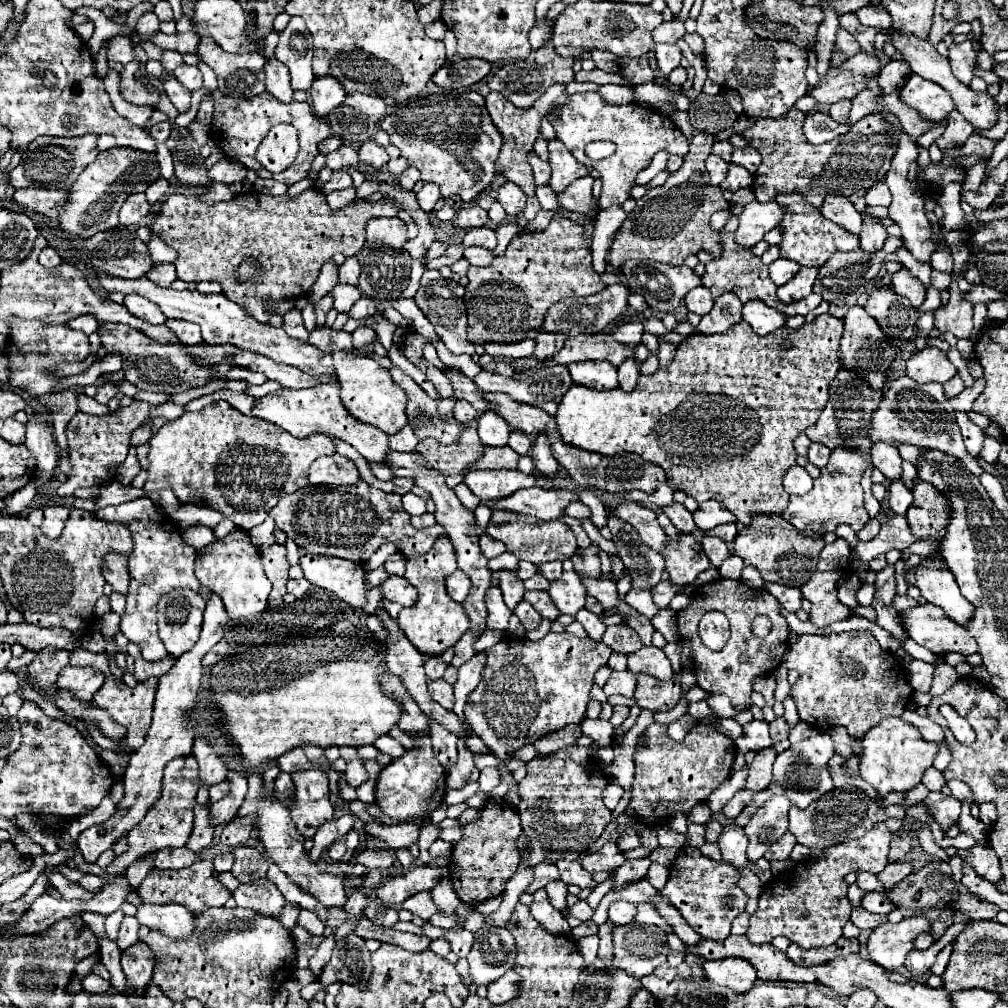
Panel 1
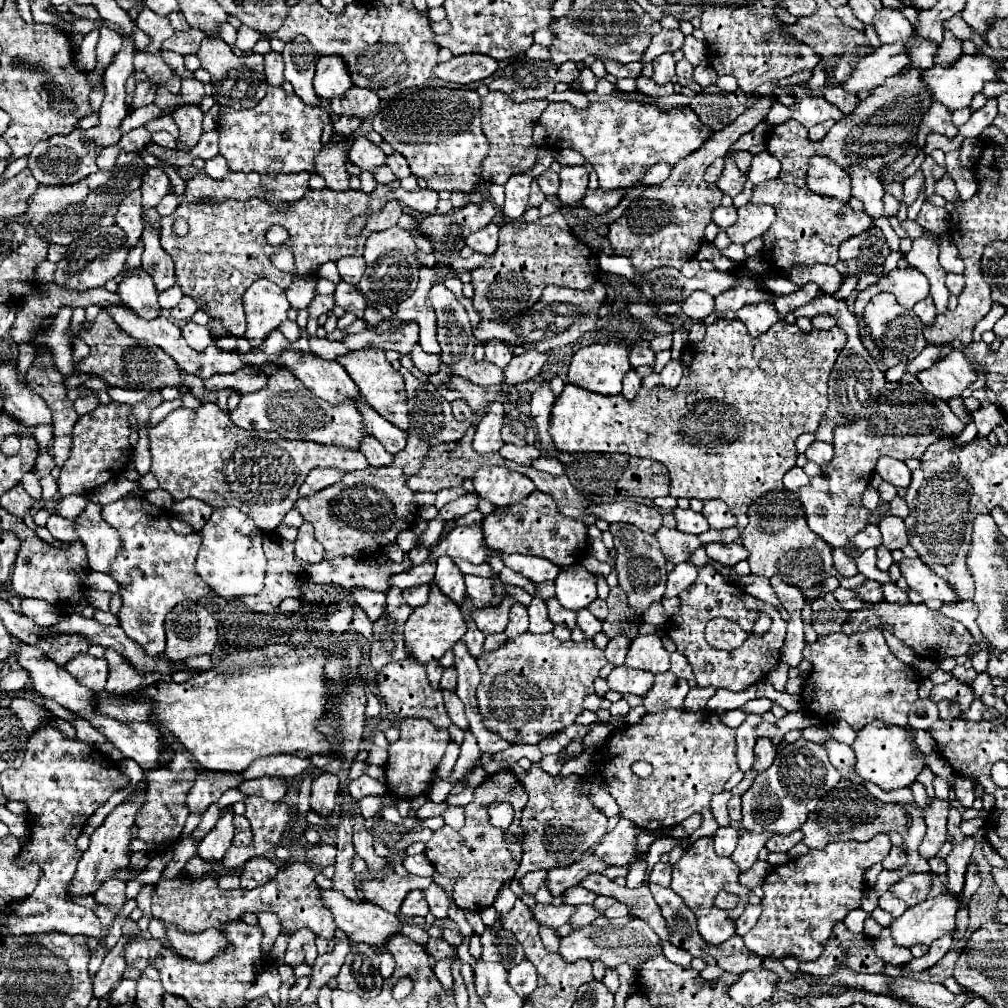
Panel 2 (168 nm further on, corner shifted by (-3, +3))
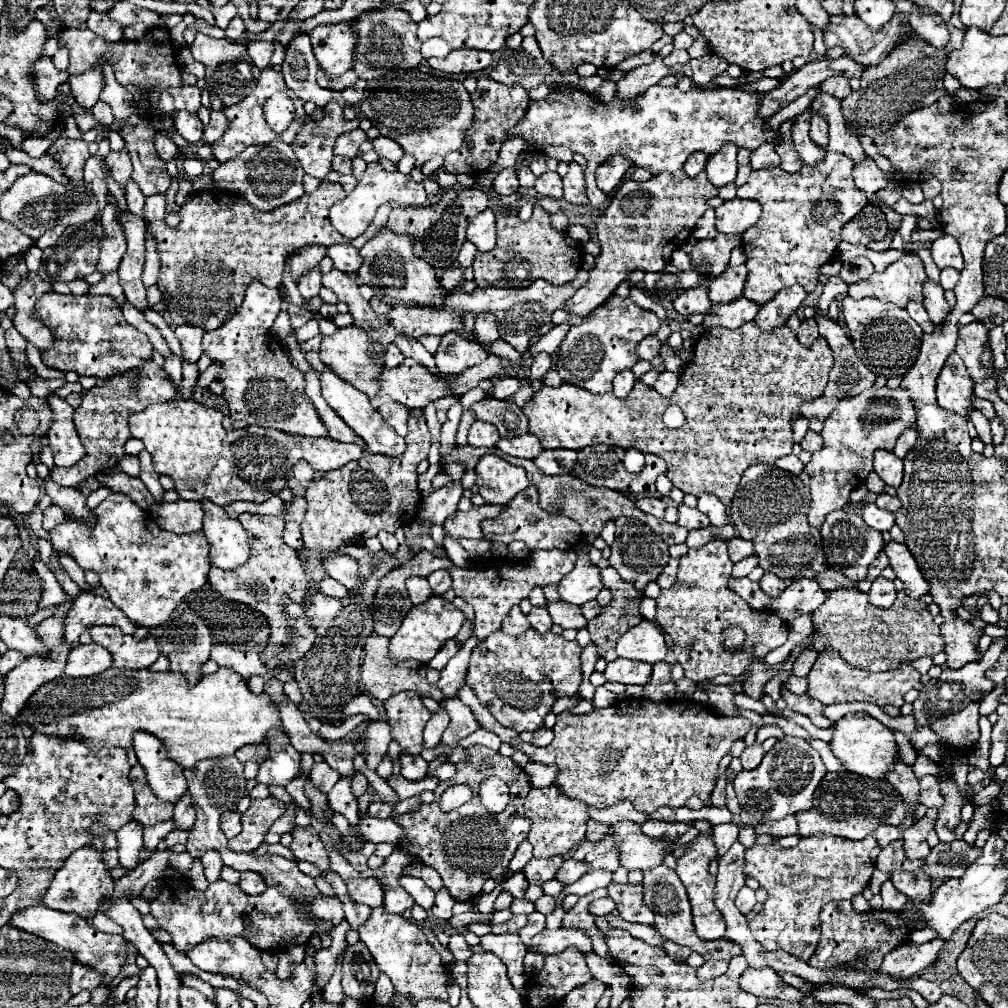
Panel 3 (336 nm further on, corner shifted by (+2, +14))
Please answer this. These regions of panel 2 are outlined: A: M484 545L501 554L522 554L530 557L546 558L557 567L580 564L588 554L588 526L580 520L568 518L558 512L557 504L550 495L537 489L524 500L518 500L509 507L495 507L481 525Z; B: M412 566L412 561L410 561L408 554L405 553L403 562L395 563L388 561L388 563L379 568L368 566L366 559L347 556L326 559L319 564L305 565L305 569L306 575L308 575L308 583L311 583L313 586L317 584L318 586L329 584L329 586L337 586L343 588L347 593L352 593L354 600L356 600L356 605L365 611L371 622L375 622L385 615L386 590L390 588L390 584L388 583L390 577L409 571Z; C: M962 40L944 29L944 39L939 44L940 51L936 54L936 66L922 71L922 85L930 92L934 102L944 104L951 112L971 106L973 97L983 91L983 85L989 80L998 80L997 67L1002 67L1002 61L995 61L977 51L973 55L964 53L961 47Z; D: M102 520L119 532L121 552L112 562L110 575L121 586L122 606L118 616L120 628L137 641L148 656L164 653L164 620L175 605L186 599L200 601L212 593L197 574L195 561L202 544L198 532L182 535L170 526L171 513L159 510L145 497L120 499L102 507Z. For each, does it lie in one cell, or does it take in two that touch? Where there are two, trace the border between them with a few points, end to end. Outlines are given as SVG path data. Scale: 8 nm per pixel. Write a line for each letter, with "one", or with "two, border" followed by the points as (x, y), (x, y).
A: one
B: two, border (385, 591), (363, 587), (355, 588), (352, 592)
C: two, border (964, 53), (951, 65), (946, 67), (940, 64), (936, 65)
D: one

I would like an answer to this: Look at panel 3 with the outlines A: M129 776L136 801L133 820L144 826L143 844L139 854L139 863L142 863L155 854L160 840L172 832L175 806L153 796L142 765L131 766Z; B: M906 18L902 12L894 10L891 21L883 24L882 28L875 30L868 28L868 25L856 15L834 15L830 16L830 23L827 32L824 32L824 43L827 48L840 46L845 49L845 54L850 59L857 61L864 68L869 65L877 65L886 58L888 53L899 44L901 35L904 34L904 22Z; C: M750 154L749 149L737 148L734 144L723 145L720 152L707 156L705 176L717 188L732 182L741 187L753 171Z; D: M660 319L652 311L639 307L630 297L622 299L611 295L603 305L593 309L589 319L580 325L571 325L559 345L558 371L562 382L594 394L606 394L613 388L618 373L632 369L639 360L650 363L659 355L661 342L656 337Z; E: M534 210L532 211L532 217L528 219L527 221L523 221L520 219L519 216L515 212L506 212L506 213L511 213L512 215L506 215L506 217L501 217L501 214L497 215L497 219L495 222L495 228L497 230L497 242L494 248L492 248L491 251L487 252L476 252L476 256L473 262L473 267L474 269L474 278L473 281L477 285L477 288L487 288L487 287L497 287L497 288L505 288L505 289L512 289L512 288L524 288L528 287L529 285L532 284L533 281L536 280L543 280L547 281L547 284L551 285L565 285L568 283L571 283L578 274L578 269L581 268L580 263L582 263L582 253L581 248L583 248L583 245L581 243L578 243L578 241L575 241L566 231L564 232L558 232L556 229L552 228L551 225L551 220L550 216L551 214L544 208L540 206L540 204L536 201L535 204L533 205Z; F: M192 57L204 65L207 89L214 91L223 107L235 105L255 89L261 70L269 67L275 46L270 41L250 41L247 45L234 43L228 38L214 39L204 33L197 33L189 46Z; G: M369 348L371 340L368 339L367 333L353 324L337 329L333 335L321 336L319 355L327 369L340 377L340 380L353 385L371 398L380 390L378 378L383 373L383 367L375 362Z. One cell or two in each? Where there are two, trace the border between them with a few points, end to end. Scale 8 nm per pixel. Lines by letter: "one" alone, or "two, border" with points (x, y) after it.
A: two, border (171, 820), (168, 819), (144, 827)
B: one
C: two, border (738, 148), (736, 152), (736, 176), (734, 181)
D: two, border (655, 335), (648, 335), (636, 347), (639, 359)
E: one
F: two, border (246, 45), (248, 58), (260, 70)
G: one

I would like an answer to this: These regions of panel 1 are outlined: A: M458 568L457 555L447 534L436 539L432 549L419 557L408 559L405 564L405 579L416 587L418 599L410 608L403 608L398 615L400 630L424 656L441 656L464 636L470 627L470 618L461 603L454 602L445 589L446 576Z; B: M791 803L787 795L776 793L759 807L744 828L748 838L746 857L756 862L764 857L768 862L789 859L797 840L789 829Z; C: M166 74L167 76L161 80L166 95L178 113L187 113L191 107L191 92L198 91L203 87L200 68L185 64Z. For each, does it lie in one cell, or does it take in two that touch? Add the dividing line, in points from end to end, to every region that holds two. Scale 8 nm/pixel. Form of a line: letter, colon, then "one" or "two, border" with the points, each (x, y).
A: one
B: two, border (787, 831), (765, 851), (764, 856)
C: two, border (172, 72), (171, 74), (190, 92)

